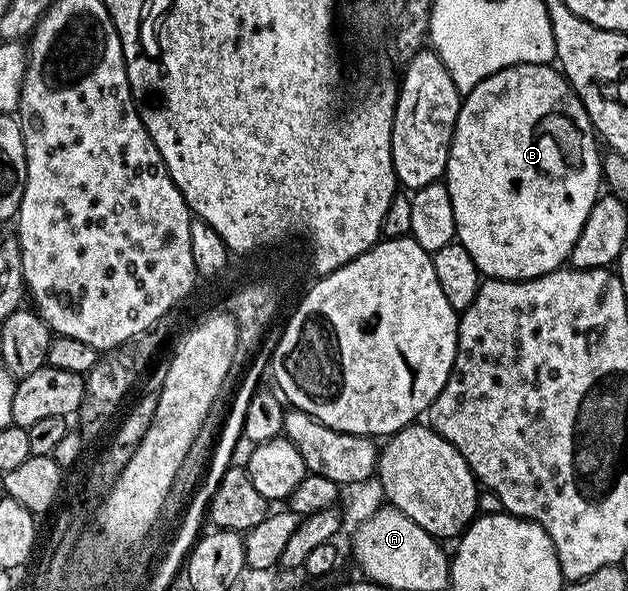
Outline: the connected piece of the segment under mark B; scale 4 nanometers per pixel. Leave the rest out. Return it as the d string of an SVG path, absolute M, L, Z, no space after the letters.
M513 64L504 70L500 70L496 74L492 74L488 78L484 78L484 82L480 82L480 86L476 86L470 92L465 93L462 109L460 110L458 121L456 122L454 141L450 143L450 157L448 158L444 183L448 190L448 194L452 198L452 214L456 218L456 230L454 231L454 235L457 243L462 244L464 250L468 250L468 254L472 254L472 262L476 262L478 271L482 273L483 277L496 280L531 280L537 276L543 276L549 272L554 272L569 261L570 255L572 254L572 246L576 246L576 238L580 238L580 230L584 230L584 222L588 222L588 214L592 214L592 206L598 201L600 195L600 189L598 189L598 187L603 187L604 184L604 177L602 175L602 161L604 156L603 153L598 153L598 148L600 149L600 144L596 139L594 127L588 118L588 114L584 110L584 106L580 102L580 98L572 90L570 81L562 75L557 67L551 66L550 64Z

